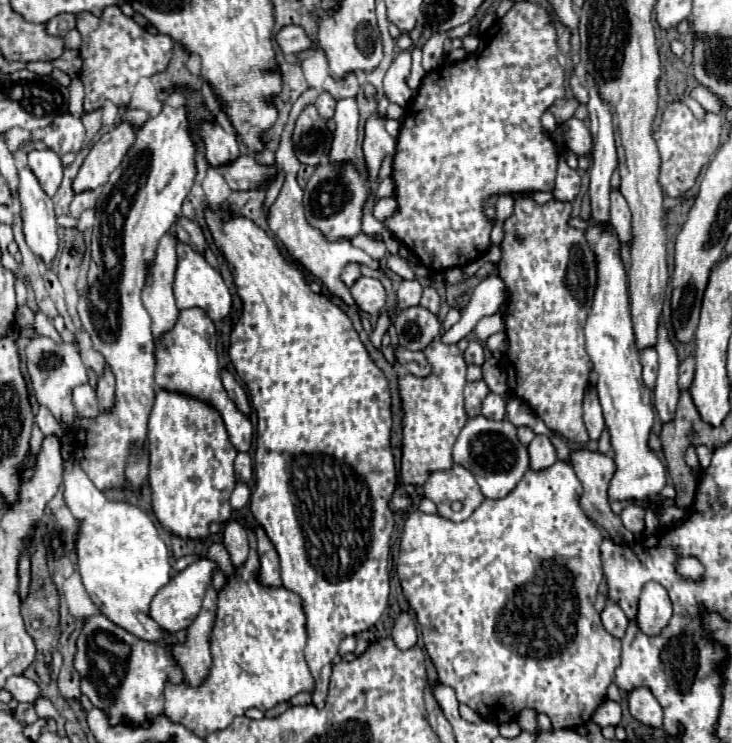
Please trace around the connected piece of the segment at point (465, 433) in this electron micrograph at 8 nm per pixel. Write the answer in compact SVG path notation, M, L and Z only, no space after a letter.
M483 415L471 417L461 429L461 435L457 437L457 443L453 447L453 461L475 475L475 481L479 483L481 493L487 499L503 499L529 471L529 455L517 439L515 425L509 425L509 421L505 419L489 421Z

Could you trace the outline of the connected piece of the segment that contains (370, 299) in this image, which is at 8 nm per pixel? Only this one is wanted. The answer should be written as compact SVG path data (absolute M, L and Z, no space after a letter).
M359 277L355 285L349 289L357 307L369 315L379 315L387 305L387 293L381 281L371 277Z

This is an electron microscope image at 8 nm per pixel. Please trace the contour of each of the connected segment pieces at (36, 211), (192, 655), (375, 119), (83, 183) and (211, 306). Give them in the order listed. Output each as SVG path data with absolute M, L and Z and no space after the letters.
M29 167L19 169L17 195L21 201L21 219L27 245L45 263L53 261L59 253L53 201L45 195L35 173Z
M207 587L203 597L203 607L193 623L187 627L187 637L181 645L171 649L173 657L177 659L185 681L189 685L199 685L211 667L211 653L209 653L209 635L213 629L217 611L217 591L215 587Z
M373 113L365 123L365 141L363 141L363 153L365 163L369 169L371 181L375 181L379 167L387 155L395 155L395 139L385 131L385 115Z
M121 121L113 131L105 133L85 157L73 181L73 191L81 193L85 189L97 189L105 185L109 175L121 165L129 147L135 143L137 129L139 127L131 125L129 121Z
M177 243L177 273L175 273L175 283L173 283L173 293L179 309L189 309L189 307L201 307L205 313L213 319L219 321L229 315L231 311L231 293L227 285L223 283L223 277L217 269L213 269L205 257L191 249L187 243Z

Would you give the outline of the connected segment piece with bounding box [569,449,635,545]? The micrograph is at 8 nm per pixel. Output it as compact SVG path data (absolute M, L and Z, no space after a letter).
M579 449L579 451L571 451L569 463L571 463L571 467L575 469L577 479L579 479L581 485L583 485L583 495L581 495L579 503L581 503L581 509L585 511L585 515L587 515L591 521L595 521L599 527L603 527L615 543L621 543L621 545L631 545L631 543L635 543L635 535L621 525L621 519L615 517L615 515L611 513L611 507L609 507L607 487L609 487L609 481L611 481L611 477L613 477L613 473L615 473L613 459L607 457L607 455L603 455L603 453L597 453L597 451L593 453L593 451L587 451L587 449Z

